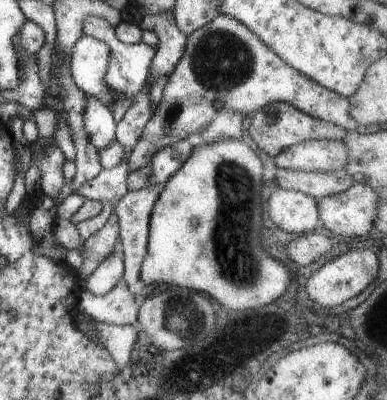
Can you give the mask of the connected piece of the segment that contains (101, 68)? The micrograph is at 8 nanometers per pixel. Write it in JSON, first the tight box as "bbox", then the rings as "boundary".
{"bbox":[69,36,115,108],"boundary":[[[80,36],[70,49],[69,74],[78,89],[112,108],[115,97],[105,86],[105,71],[109,62],[106,43],[92,36]]]}

